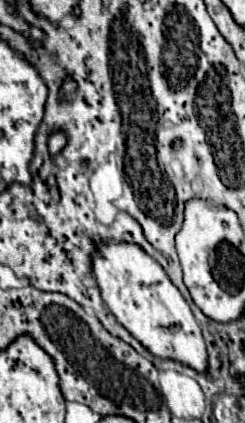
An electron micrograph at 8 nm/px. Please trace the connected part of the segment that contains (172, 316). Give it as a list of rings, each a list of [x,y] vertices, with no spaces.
[[[109,242],[93,256],[93,274],[101,288],[103,302],[113,316],[157,358],[177,360],[201,374],[209,370],[209,356],[201,326],[187,300],[167,278],[165,270],[135,244]]]

